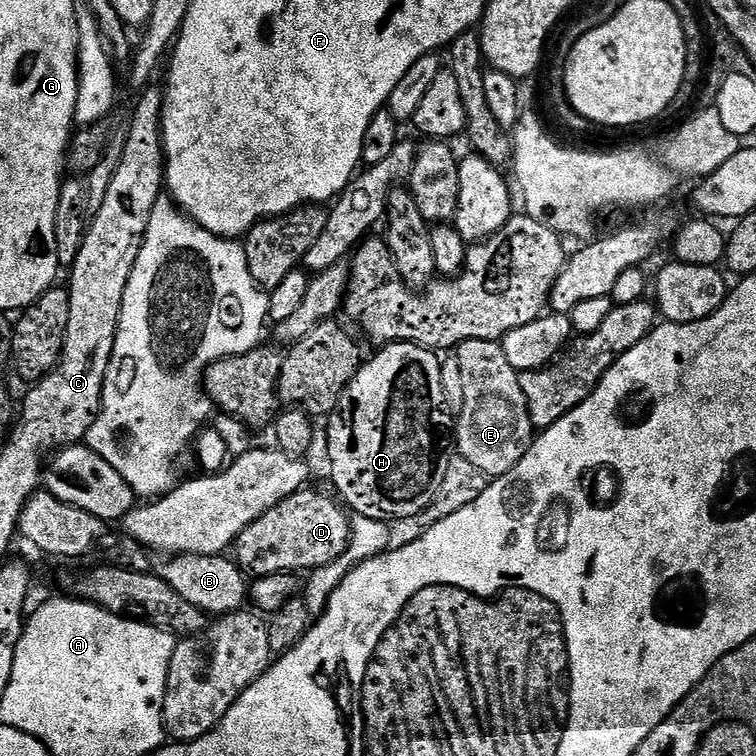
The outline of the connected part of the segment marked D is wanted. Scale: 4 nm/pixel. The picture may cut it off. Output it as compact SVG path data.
M308 491L290 494L290 498L278 502L278 506L266 510L262 518L250 522L250 526L242 530L234 545L234 559L249 577L283 572L300 574L303 568L311 570L334 562L334 558L346 550L350 531L349 513L335 499L332 501L320 492Z

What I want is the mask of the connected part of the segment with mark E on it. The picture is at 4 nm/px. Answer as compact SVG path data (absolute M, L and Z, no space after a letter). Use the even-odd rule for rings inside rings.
M467 340L462 342L454 352L458 366L462 366L462 394L464 406L459 409L454 420L454 448L463 455L471 465L484 472L486 477L495 478L506 474L528 453L528 447L534 439L534 429L526 406L526 394L522 394L520 373L506 362L502 346L495 340Z

